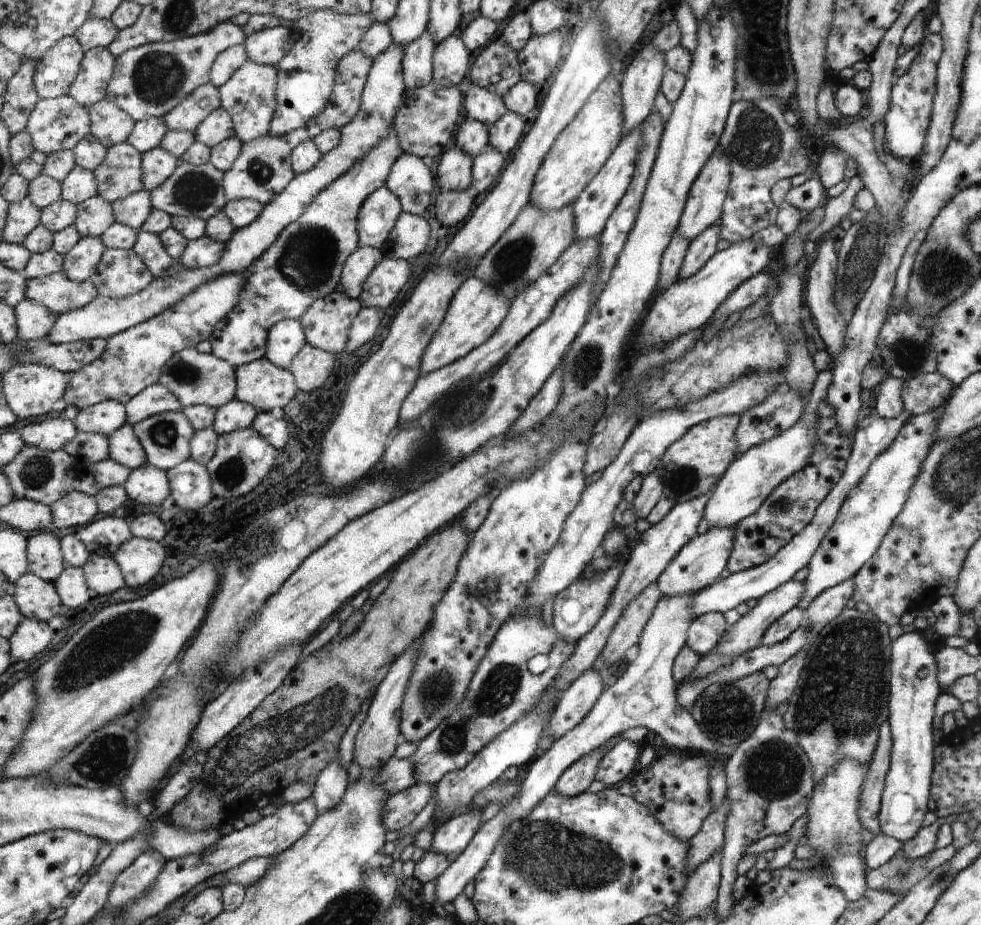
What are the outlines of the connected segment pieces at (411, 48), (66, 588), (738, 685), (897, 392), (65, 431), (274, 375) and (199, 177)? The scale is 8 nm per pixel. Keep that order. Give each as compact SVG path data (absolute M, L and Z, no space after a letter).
M426 30L403 51L403 79L406 89L421 89L433 82L433 54L437 43Z
M68 564L62 576L56 582L58 592L61 594L64 606L80 608L84 606L92 596L86 571L82 567L73 567Z
M756 671L736 682L713 682L705 688L690 708L695 721L706 736L724 746L735 747L758 724L765 708L769 680L763 671Z
M896 375L886 376L875 390L874 412L882 418L898 416L904 410L901 397L903 380Z
M58 417L30 424L20 432L28 445L36 445L49 451L61 451L78 436L80 430L75 420Z
M266 357L242 365L236 368L237 392L236 398L250 403L257 409L258 413L270 413L274 406L286 409L286 404L294 398L296 394L296 376L289 370L274 366Z
M182 161L168 182L159 186L153 194L156 209L167 212L173 217L200 217L209 221L228 206L230 200L225 187L226 173L213 162L195 165Z

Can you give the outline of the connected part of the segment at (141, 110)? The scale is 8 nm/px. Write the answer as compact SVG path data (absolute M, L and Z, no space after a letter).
M228 21L208 33L129 50L124 56L117 57L117 69L113 84L109 86L108 99L118 103L138 121L165 117L186 97L208 84L217 58L230 47L242 45L245 38L244 27Z

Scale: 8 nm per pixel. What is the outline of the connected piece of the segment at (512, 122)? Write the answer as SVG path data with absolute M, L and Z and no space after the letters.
M508 110L500 121L488 126L491 148L508 156L508 152L512 152L518 146L524 126L526 122L522 117Z

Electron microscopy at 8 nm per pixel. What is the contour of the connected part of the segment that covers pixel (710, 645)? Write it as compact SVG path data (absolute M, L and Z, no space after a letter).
M719 612L704 613L689 626L686 642L700 656L711 651L722 640L728 624Z

